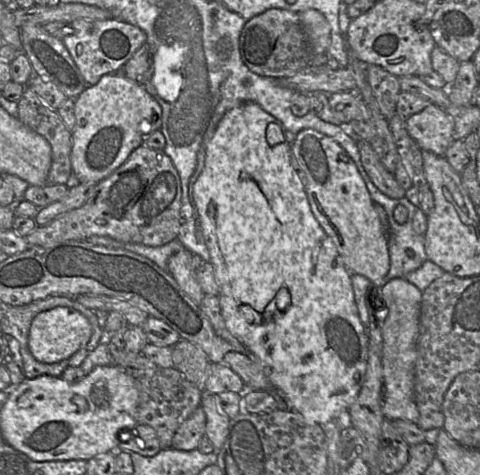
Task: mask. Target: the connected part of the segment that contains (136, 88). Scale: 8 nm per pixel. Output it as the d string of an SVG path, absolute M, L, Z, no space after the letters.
M122 70L117 73L108 73L103 75L99 81L94 84L87 86L84 91L82 91L79 96L75 98L74 101L74 116L75 116L75 126L71 131L72 136L72 148L70 153L70 162L72 173L80 182L99 182L100 180L109 176L116 168L118 168L130 155L130 153L140 146L143 142L142 134L138 131L138 126L142 119L146 119L151 122L157 123L159 118L161 118L161 107L156 102L156 100L147 92L147 90L136 83L133 80L128 79L123 75Z

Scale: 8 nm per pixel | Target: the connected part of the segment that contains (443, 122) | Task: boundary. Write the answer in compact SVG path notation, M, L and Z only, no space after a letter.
M434 104L405 119L405 125L421 150L439 156L444 156L454 141L452 117Z

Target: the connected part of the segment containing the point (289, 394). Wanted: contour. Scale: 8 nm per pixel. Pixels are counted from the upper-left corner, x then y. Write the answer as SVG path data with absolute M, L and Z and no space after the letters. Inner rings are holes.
M254 102L243 103L229 110L219 122L216 131L208 143L203 144L206 151L204 167L200 175L191 175L188 184L188 199L195 208L199 218L200 229L213 265L215 279L219 286L219 303L225 325L230 333L236 337L262 363L265 373L272 387L283 395L290 410L300 413L311 425L324 425L338 420L341 429L348 423L348 409L355 401L367 369L369 352L369 336L359 317L354 299L350 275L332 239L322 229L313 215L303 184L298 179L291 165L291 147L295 134L288 131L284 125L271 114L263 110ZM240 305L249 305L262 316L259 324L248 323L240 314Z

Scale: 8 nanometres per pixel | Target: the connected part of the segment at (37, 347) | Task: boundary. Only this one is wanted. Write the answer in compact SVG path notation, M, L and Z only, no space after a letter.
M55 307L33 318L28 334L28 349L37 361L53 364L70 358L86 347L91 334L91 324L83 314L71 307Z

